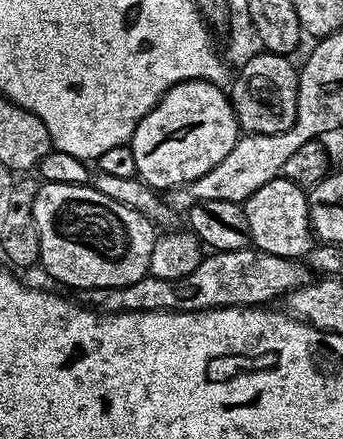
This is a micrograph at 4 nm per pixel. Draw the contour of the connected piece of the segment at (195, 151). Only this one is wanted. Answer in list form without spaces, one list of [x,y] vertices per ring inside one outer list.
[[[202,79],[179,81],[165,91],[159,103],[140,120],[134,131],[130,144],[134,151],[136,176],[157,191],[176,189],[206,175],[210,167],[218,167],[218,163],[230,155],[241,135],[242,130],[236,122],[229,94],[221,86]]]

